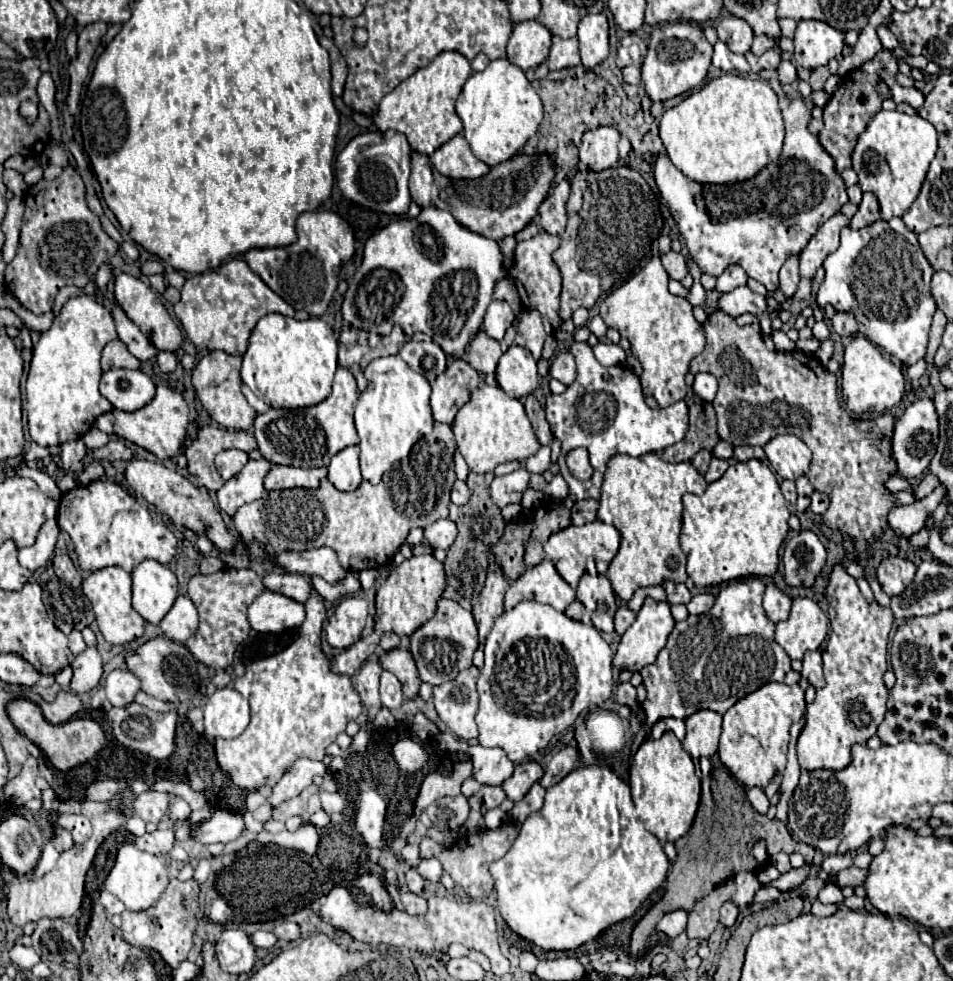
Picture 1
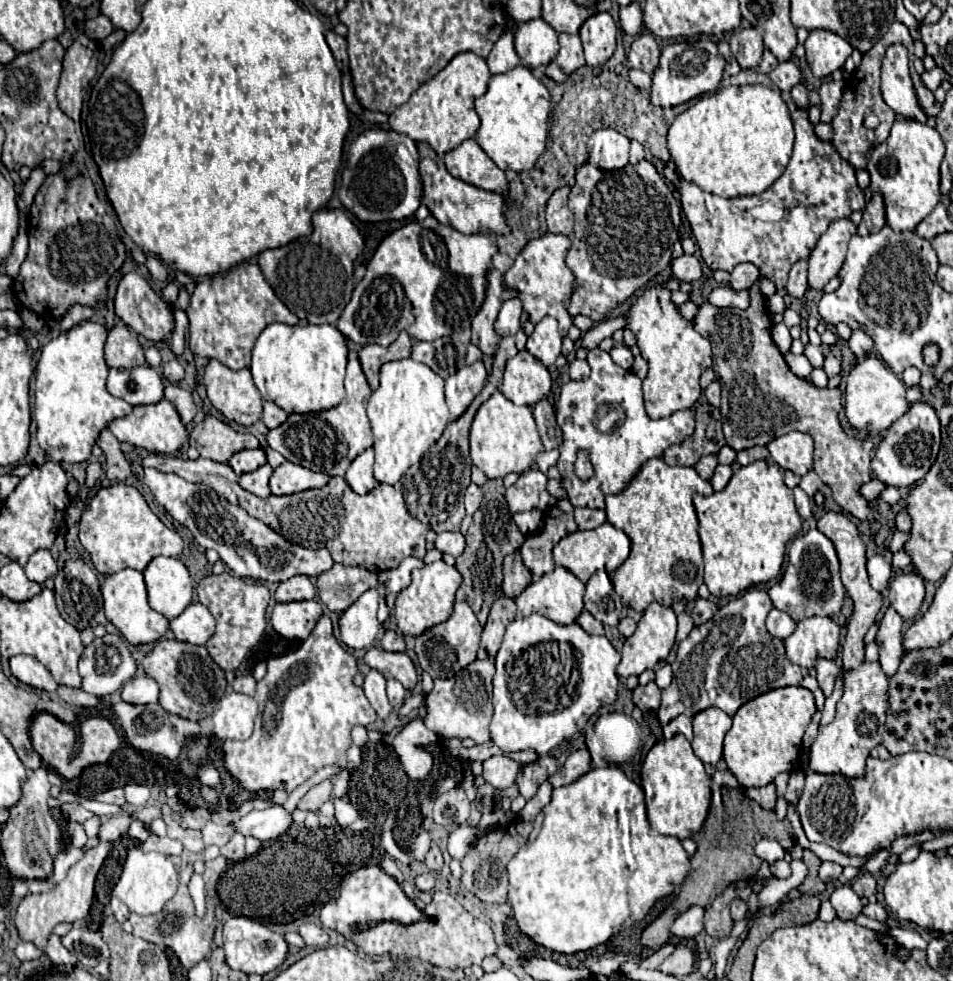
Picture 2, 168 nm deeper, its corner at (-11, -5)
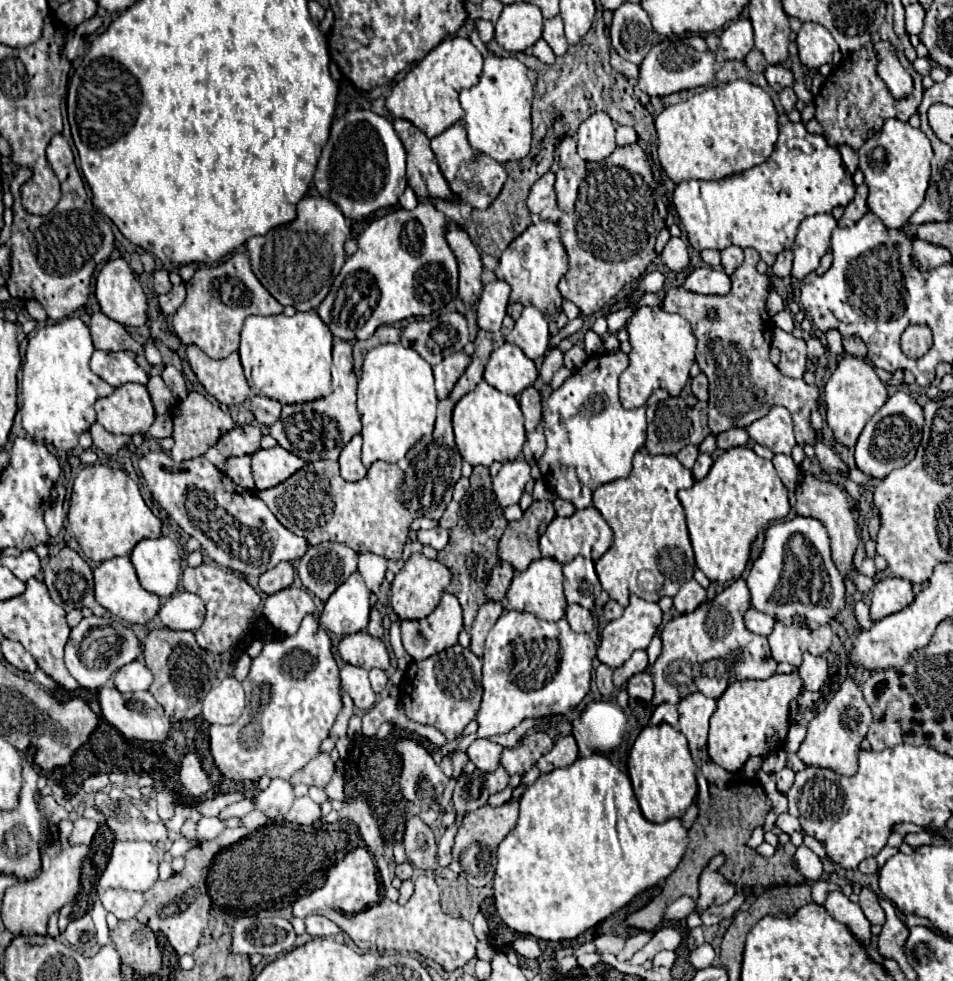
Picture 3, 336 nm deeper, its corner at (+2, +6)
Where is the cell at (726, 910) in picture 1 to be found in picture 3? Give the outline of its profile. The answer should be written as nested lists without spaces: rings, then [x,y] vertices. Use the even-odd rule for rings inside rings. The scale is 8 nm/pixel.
[[[718,854],[718,856],[714,856],[708,864],[706,864],[706,868],[702,870],[702,874],[700,874],[700,888],[698,888],[698,892],[700,892],[700,896],[698,896],[698,900],[696,900],[696,912],[700,914],[700,912],[704,912],[704,910],[708,910],[710,906],[720,906],[720,904],[726,904],[734,894],[736,894],[736,890],[734,890],[734,886],[718,872],[720,870],[720,866],[726,862],[726,856],[724,854]]]

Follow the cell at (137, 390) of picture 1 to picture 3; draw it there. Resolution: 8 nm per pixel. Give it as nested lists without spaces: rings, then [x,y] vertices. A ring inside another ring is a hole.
[[[94,350],[90,368],[92,368],[92,372],[96,372],[102,380],[106,380],[114,388],[118,388],[126,382],[138,382],[138,384],[148,382],[146,372],[126,352]]]

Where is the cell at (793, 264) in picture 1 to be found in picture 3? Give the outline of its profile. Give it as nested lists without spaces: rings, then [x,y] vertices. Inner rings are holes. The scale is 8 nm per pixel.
[[[784,250],[778,254],[776,262],[772,264],[772,272],[780,278],[788,278],[792,270],[792,250]]]

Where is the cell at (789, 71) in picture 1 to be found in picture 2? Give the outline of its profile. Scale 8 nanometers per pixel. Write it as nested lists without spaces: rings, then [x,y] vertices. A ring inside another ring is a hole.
[[[799,83],[797,87],[793,87],[793,89],[791,89],[791,97],[793,97],[795,105],[799,105],[799,107],[807,109],[807,105],[809,105],[809,101],[807,101],[807,87],[805,87],[803,83]]]

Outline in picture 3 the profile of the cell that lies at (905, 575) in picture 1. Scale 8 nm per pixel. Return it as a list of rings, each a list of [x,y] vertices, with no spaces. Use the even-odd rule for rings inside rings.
[[[882,578],[876,582],[872,590],[872,602],[870,602],[870,618],[874,622],[882,620],[884,616],[896,614],[902,608],[906,608],[914,600],[912,584],[904,578]]]

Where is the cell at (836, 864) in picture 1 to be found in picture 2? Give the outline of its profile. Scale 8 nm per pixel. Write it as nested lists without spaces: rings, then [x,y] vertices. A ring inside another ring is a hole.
[[[825,861],[825,863],[819,867],[819,877],[821,877],[825,883],[829,883],[829,881],[835,881],[835,879],[841,875],[841,871],[843,871],[841,865]]]

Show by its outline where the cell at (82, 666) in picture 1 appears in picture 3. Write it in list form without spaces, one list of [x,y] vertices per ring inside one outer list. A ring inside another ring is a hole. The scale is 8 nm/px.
[[[90,616],[90,618],[82,618],[82,622],[76,628],[72,628],[70,640],[66,644],[64,662],[68,672],[78,680],[82,688],[98,690],[108,682],[108,678],[116,670],[140,658],[142,650],[144,650],[142,642],[138,640],[138,636],[130,626],[122,624],[122,620],[108,616],[100,616],[100,618]]]

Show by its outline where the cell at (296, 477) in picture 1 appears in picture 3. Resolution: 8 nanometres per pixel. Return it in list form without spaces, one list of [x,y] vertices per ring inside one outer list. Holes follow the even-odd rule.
[[[280,446],[258,450],[256,454],[252,454],[252,474],[254,474],[256,490],[266,490],[276,486],[304,466],[306,466],[304,460],[300,460],[296,454]]]

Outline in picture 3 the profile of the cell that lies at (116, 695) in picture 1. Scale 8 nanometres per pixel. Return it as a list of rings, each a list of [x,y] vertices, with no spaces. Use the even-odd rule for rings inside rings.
[[[134,660],[116,672],[114,682],[116,688],[124,694],[136,690],[148,690],[152,684],[152,672],[146,668],[144,660]]]

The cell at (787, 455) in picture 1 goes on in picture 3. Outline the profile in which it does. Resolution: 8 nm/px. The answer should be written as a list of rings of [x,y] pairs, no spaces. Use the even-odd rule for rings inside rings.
[[[772,406],[770,412],[754,420],[746,432],[750,438],[766,448],[770,448],[774,454],[790,454],[796,440],[794,440],[794,430],[792,430],[792,418],[790,412],[784,406]]]

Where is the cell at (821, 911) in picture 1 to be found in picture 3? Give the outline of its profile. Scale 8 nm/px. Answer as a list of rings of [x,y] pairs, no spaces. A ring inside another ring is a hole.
[[[818,880],[818,882],[812,886],[812,898],[814,898],[814,902],[816,902],[816,904],[824,904],[826,896],[828,896],[830,892],[834,892],[834,890],[840,890],[840,886],[838,886],[838,884],[834,884],[834,882]]]

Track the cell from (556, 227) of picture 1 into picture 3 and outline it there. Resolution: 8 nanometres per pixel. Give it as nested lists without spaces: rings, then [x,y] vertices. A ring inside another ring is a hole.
[[[546,172],[528,194],[528,210],[538,220],[552,220],[558,222],[562,212],[556,206],[556,192],[554,192],[554,172]]]

